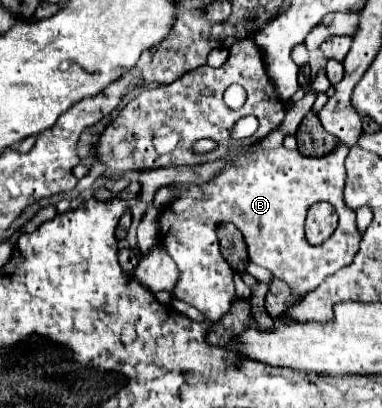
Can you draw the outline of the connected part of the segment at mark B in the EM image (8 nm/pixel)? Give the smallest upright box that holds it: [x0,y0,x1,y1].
[160,143,362,321]

